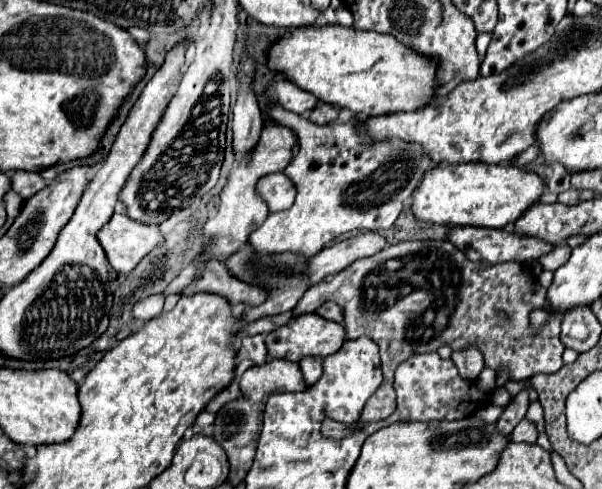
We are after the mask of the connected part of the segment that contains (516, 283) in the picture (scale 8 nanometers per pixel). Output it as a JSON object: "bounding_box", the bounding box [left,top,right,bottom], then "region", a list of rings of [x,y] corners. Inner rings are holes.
{"bounding_box":[293,241,563,423],"region":[[[403,241],[397,245],[389,245],[377,255],[369,259],[359,259],[351,267],[343,269],[335,275],[329,283],[313,285],[299,305],[293,309],[295,315],[313,313],[327,301],[335,301],[343,307],[345,325],[351,327],[349,339],[357,339],[361,335],[371,337],[379,345],[381,355],[381,369],[383,369],[383,383],[367,401],[361,421],[371,423],[385,419],[395,409],[395,391],[393,391],[393,373],[399,363],[407,361],[411,355],[437,351],[441,345],[449,345],[453,351],[461,351],[467,345],[477,345],[485,357],[485,365],[491,369],[505,367],[513,381],[521,381],[533,377],[537,373],[555,373],[563,367],[563,343],[559,341],[559,327],[561,317],[549,317],[549,325],[541,329],[541,333],[533,333],[529,329],[529,313],[533,309],[545,309],[547,289],[539,285],[533,273],[525,273],[525,267],[519,263],[475,263],[465,257],[455,245],[449,241]],[[497,313],[505,313],[507,319],[497,317]]]}

